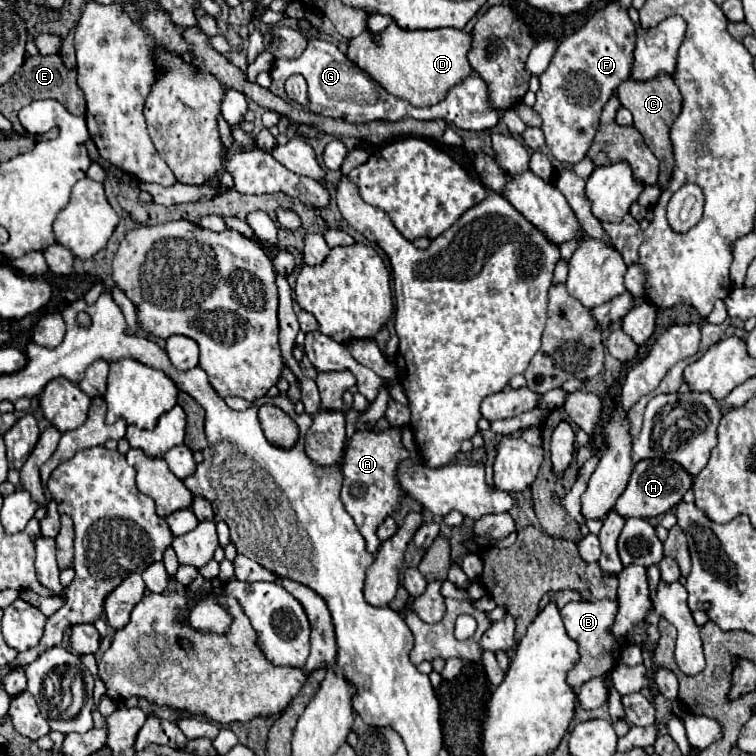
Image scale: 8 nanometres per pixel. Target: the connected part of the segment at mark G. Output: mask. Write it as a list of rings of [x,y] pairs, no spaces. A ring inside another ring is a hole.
[[[310,38],[308,48],[300,58],[294,60],[274,60],[270,76],[272,76],[272,86],[270,92],[280,96],[282,100],[290,102],[290,98],[284,92],[284,82],[288,80],[290,74],[302,74],[308,82],[308,104],[304,106],[310,112],[330,116],[330,118],[340,118],[352,124],[360,122],[370,122],[370,120],[380,120],[380,94],[382,94],[382,104],[386,102],[388,108],[386,112],[390,114],[390,98],[380,88],[378,82],[374,82],[364,70],[360,70],[356,64],[352,64],[346,54],[342,54],[332,42],[320,40],[320,38]]]

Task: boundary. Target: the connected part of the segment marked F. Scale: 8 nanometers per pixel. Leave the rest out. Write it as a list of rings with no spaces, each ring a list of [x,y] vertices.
[[[610,2],[598,10],[578,32],[560,42],[548,70],[540,74],[540,90],[536,92],[534,104],[534,110],[542,116],[546,146],[556,160],[574,166],[586,156],[604,104],[618,84],[630,78],[634,42],[636,24],[618,2]]]

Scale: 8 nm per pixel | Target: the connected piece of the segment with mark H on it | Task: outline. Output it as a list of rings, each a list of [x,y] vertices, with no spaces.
[[[648,458],[640,460],[634,466],[634,472],[630,476],[630,482],[622,496],[618,498],[614,510],[622,514],[624,518],[630,516],[640,516],[640,518],[656,518],[672,510],[678,502],[682,502],[682,496],[692,488],[694,478],[678,464],[672,460],[660,460],[660,458]]]

